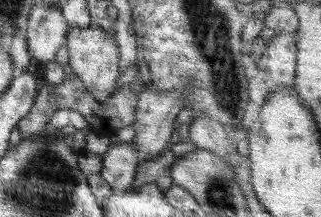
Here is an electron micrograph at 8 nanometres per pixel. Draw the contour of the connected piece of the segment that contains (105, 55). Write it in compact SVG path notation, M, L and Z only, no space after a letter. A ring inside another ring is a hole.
M92 22L87 28L70 28L65 45L68 48L68 61L73 69L74 79L99 102L107 100L115 92L115 84L120 77L120 48L116 39L109 31Z

